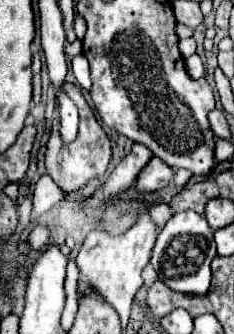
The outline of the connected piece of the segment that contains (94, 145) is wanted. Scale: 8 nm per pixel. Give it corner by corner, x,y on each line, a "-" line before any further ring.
66,83
64,85
64,91
70,95
70,99
80,109
80,131
78,131
78,137
76,137
74,143
62,145
60,133
58,133
58,121
54,117
54,133
52,133
50,141
48,141
48,151
46,151
46,171
56,181
56,185
62,191
68,193
68,191
74,191
74,189
84,187
92,177
102,177
106,173
108,163
112,159
112,145
110,145
110,139
108,139
106,131
96,121
90,105
86,103
86,99
82,95
82,89
78,85

